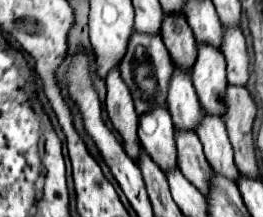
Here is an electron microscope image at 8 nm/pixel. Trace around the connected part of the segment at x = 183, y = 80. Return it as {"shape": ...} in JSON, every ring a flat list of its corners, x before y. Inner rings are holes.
{"shape":[[175,70,169,84,167,108,173,118,175,128,193,128,197,130,197,120,201,120,201,104,197,92,191,84,187,70]]}

